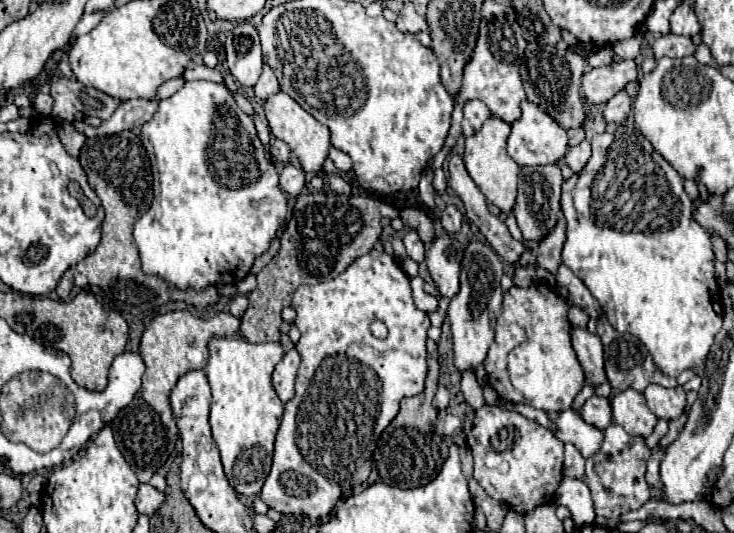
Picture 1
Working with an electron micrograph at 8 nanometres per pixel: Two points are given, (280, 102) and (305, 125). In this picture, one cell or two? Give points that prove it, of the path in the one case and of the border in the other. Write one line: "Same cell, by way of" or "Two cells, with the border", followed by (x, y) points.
Same cell, by way of (288, 119)

